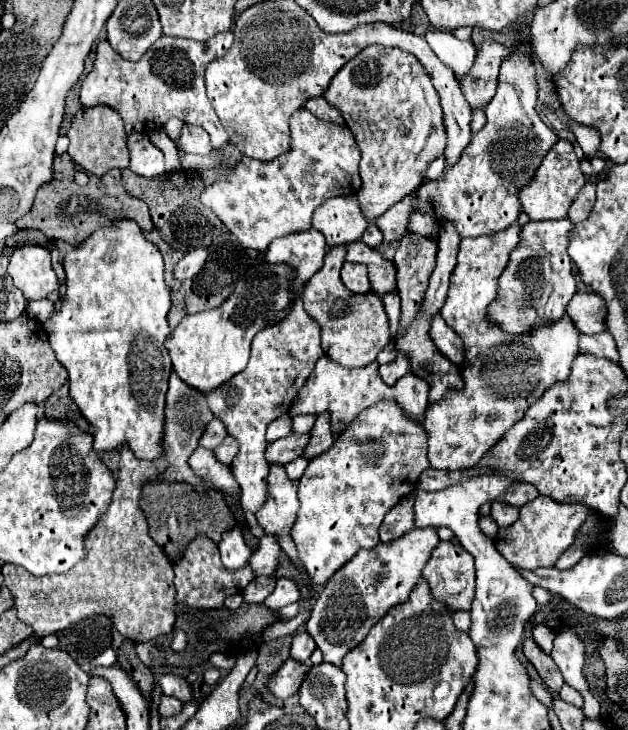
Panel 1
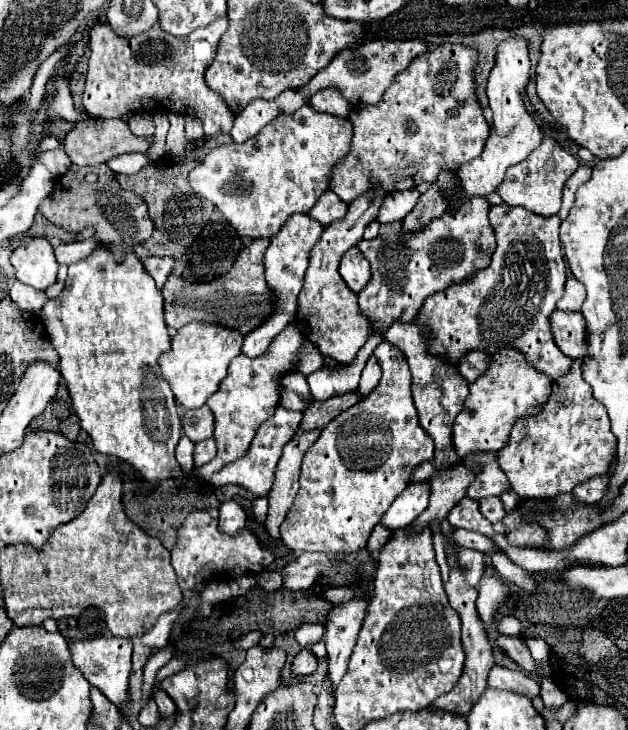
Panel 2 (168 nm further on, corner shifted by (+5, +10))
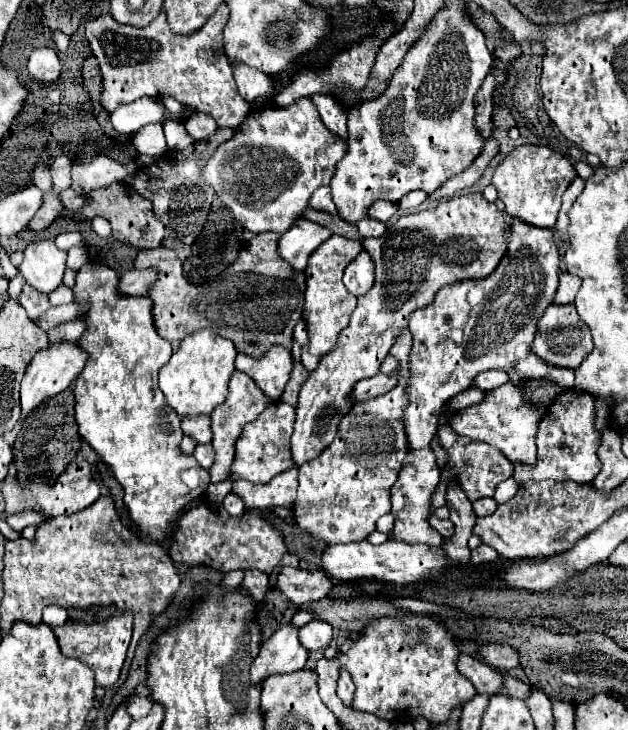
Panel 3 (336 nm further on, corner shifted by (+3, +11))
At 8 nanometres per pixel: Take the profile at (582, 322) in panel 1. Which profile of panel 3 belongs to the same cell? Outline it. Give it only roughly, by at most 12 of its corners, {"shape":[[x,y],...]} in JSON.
{"shape":[[569,272],[559,274],[553,302],[573,304],[581,278]]}

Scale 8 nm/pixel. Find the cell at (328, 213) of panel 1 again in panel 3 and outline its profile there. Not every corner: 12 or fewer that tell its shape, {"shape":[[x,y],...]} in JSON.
{"shape":[[317,188],[309,206],[337,214],[331,188]]}

